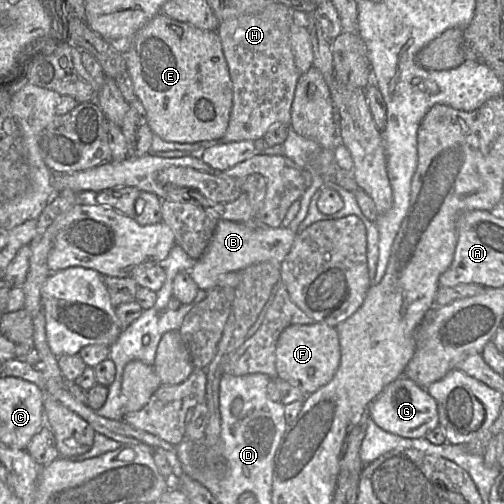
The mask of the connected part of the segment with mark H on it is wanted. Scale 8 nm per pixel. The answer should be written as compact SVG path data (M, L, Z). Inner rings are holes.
M272 1L258 13L243 14L220 22L217 33L233 84L230 120L221 139L191 143L204 143L206 148L216 143L262 141L274 125L290 126L291 107L300 78L290 44L290 29L297 19L300 16L293 8L280 1Z

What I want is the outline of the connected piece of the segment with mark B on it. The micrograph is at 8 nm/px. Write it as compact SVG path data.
M219 220L212 238L195 265L189 271L200 290L208 291L217 286L218 279L229 272L240 272L260 262L273 262L280 266L289 253L296 233L287 228L270 228L256 222Z

